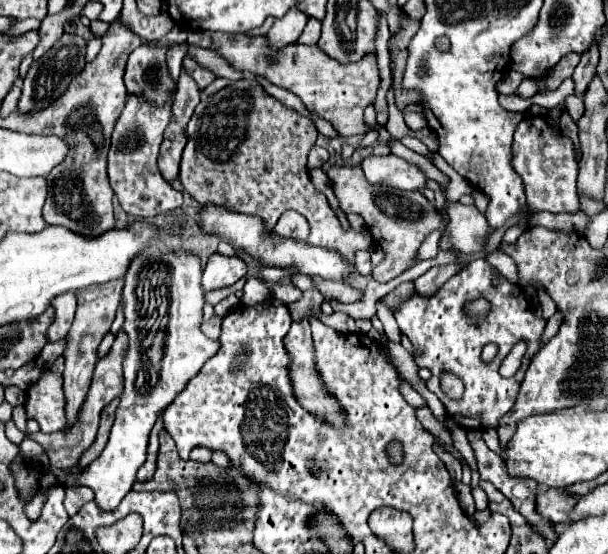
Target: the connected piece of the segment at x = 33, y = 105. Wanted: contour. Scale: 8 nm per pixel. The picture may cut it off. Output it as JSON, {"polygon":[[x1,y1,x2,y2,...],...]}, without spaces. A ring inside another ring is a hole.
{"polygon":[[65,33,57,41,57,45,53,45,53,49,49,49,41,59,33,61,33,65,23,81,23,93,21,93,21,99,17,105,17,113,31,115,31,113,37,113,37,111,53,105,59,99,59,95,65,93,65,89,69,87,73,77,77,77,83,71,83,67,87,63,85,49,87,49,87,41,83,37,79,37,77,33]]}

